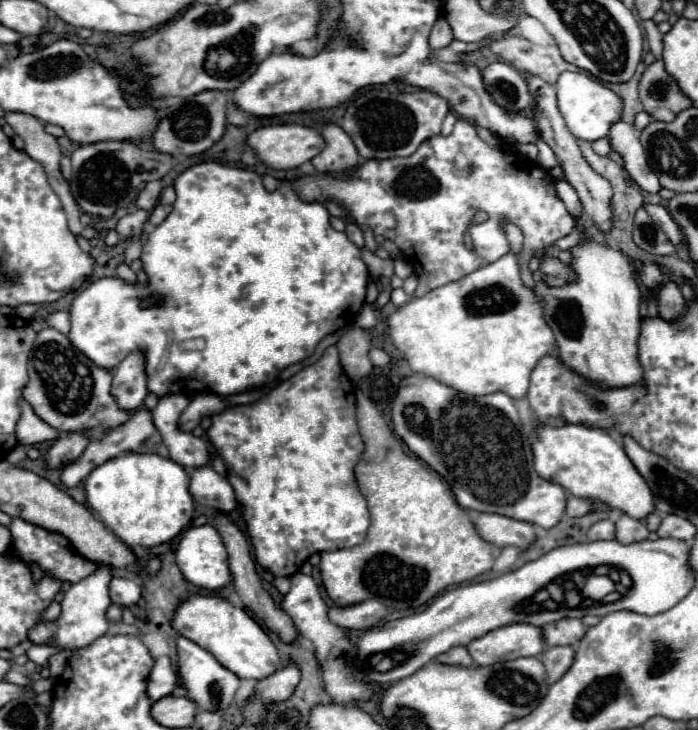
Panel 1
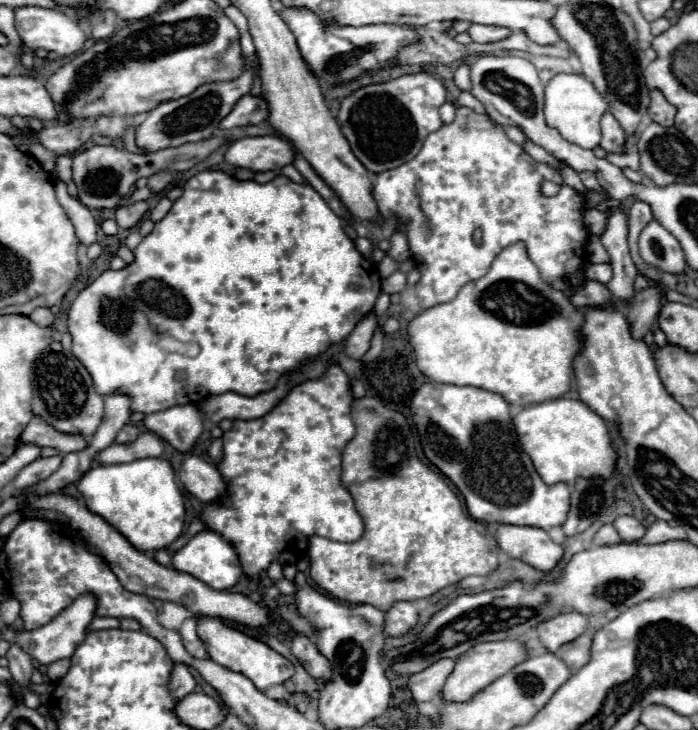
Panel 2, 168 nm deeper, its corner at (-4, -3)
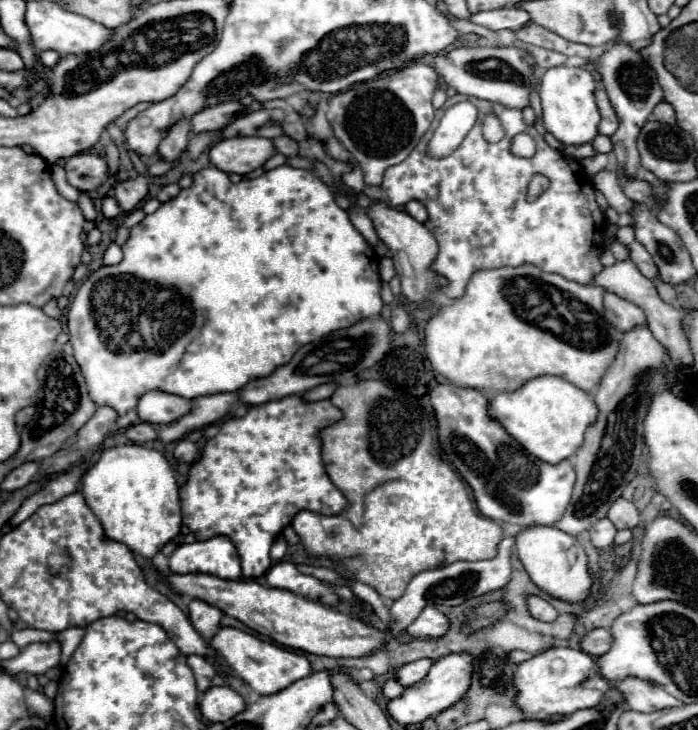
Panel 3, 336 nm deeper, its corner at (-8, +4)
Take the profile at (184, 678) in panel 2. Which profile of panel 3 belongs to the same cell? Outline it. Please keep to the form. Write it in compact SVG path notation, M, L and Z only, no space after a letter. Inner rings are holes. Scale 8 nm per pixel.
M188 655L188 667L194 671L194 677L196 677L196 683L198 683L198 691L210 689L212 677L216 675L214 665L202 655Z

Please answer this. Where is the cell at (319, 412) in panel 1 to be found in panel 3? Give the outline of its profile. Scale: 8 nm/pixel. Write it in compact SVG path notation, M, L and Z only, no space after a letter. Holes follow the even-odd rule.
M298 395L254 405L244 417L228 417L220 425L218 435L204 445L200 459L190 465L186 485L180 487L184 525L194 533L198 541L206 541L216 535L228 537L240 553L242 577L262 577L268 571L268 553L272 541L282 533L286 525L290 525L298 511L310 509L322 515L336 515L346 507L344 495L332 485L324 471L318 439L318 431L326 425L336 423L338 419L342 419L342 413L330 401L306 403Z

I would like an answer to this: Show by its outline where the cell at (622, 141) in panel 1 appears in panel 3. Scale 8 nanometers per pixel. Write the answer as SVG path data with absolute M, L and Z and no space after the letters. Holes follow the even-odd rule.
M602 85L596 87L594 95L596 95L596 105L598 105L598 109L600 109L600 115L602 115L600 125L598 125L598 133L610 137L610 135L618 129L618 117L616 117L616 113L614 113L614 109L612 109L612 105L610 105L610 101L608 101L608 95L606 95L606 91L604 91Z

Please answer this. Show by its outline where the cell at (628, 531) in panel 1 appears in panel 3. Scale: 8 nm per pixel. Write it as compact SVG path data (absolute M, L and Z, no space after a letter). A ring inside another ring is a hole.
M616 499L612 503L612 509L608 511L608 519L614 523L616 529L634 529L640 521L640 513L628 499Z

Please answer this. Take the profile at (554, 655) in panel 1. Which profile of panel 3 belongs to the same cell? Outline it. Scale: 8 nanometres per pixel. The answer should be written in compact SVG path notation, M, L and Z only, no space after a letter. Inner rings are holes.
M592 629L590 633L586 633L582 637L580 647L588 655L600 657L600 655L604 655L612 647L612 633L608 629Z

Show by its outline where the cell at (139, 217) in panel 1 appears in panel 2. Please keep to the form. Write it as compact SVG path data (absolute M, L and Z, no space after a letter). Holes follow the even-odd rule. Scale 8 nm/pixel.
M136 202L136 204L128 204L116 210L116 222L120 228L134 228L140 224L142 216L150 210L148 202Z

